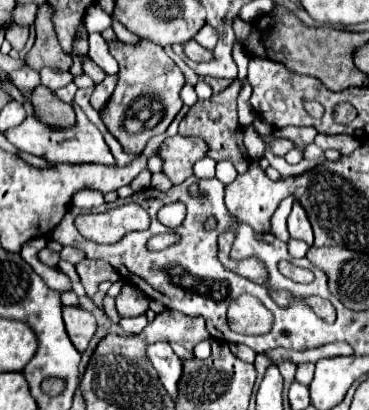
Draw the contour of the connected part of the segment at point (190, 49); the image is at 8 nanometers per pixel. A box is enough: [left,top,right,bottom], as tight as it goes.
[183,40,211,62]

